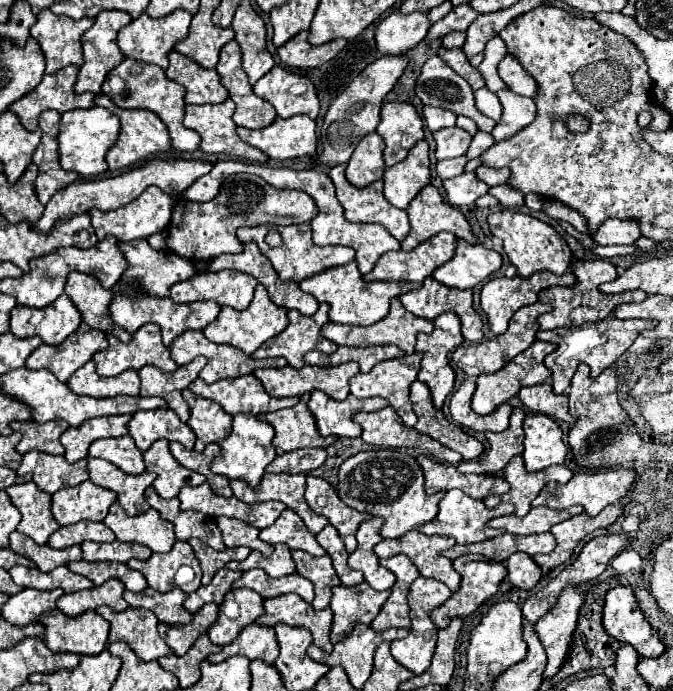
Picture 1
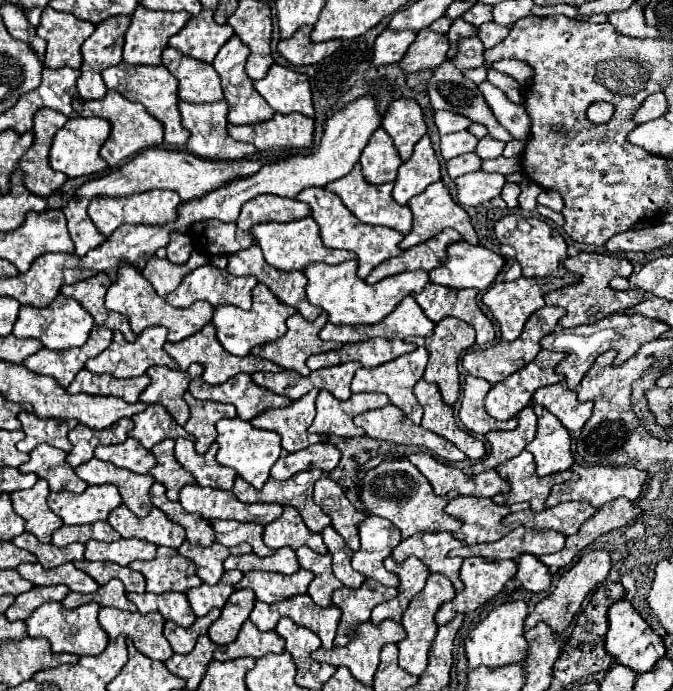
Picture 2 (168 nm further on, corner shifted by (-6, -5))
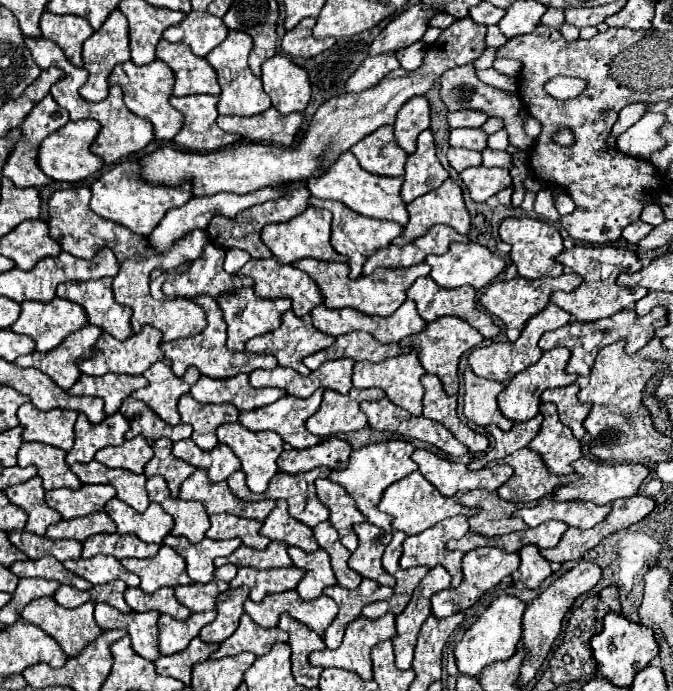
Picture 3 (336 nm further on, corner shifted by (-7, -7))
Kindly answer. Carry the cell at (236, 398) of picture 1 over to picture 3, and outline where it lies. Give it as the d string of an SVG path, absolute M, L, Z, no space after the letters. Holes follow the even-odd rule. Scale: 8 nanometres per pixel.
M240 374L226 380L212 380L208 376L200 376L200 380L190 388L190 396L202 404L220 404L230 402L240 412L268 406L282 396L286 396L280 388L252 388L248 384L248 376Z

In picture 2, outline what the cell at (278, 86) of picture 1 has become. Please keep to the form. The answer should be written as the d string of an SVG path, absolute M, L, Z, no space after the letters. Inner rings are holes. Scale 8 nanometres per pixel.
M273 64L263 80L255 82L255 90L267 100L267 104L281 114L299 112L305 116L315 116L311 102L311 88L303 74Z

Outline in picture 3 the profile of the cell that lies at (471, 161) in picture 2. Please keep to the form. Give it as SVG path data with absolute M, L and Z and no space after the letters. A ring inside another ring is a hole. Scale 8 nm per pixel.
M450 148L448 150L448 162L456 172L462 172L464 168L472 168L472 166L480 166L482 158L480 152L474 150L464 150L464 148Z

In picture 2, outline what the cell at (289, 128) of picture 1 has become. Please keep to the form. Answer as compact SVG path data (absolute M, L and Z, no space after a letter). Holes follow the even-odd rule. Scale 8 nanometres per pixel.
M279 114L259 124L227 126L231 138L251 142L257 150L297 150L313 146L313 118L303 114Z

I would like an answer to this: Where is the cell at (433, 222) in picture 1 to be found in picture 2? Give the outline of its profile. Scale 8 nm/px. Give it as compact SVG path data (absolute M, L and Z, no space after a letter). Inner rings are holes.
M441 180L435 182L435 184L431 184L423 194L411 198L411 200L409 200L409 208L411 208L411 212L413 212L413 228L411 228L411 232L399 242L399 248L401 248L401 250L407 250L407 248L411 248L411 246L415 246L415 244L419 244L419 242L425 242L425 240L429 240L431 236L437 236L439 232L443 232L445 228L455 228L455 230L463 236L463 240L467 240L469 244L477 244L477 234L475 234L475 230L473 230L473 226L471 226L469 214L453 200L453 196L449 194L449 188L447 188Z

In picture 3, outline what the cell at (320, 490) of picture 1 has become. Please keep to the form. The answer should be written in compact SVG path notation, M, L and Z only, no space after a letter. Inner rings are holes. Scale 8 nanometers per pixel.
M328 478L316 480L316 494L318 500L330 510L330 524L338 530L342 544L352 552L358 546L358 536L352 526L356 522L364 522L366 518L358 512L348 492L344 492L338 484L332 484Z

